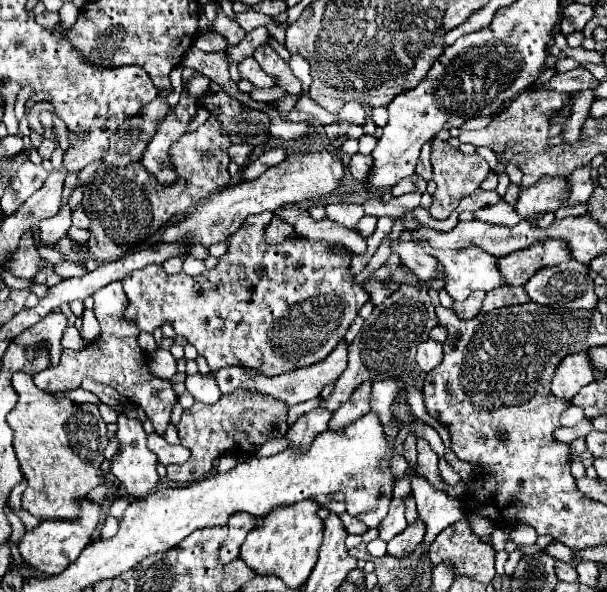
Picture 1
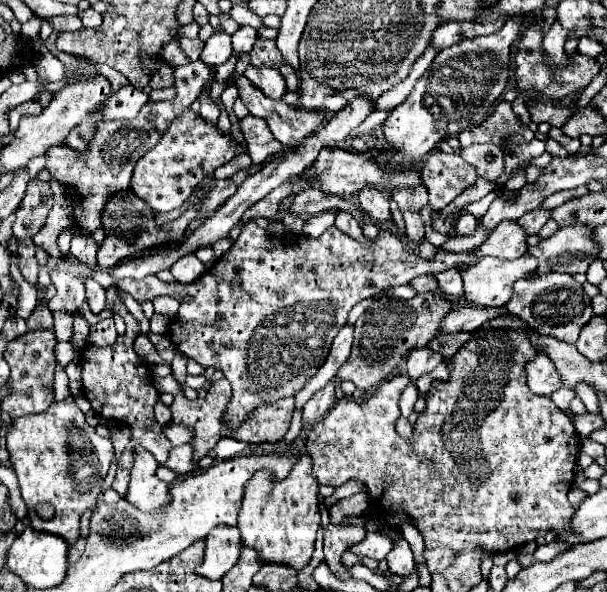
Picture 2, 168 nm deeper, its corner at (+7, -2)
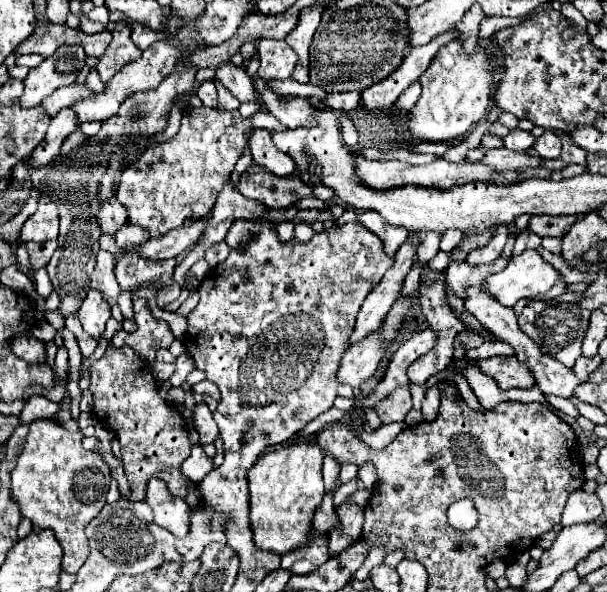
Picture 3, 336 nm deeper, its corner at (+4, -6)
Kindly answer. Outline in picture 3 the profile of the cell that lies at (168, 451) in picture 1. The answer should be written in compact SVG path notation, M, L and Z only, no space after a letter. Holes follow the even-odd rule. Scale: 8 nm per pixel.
M194 445L190 457L182 463L182 473L194 483L200 483L214 469L214 461L204 453L202 445Z

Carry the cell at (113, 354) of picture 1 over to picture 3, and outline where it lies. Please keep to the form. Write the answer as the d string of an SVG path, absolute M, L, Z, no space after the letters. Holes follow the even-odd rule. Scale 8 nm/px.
M108 345L104 357L90 367L90 391L94 393L96 419L114 431L122 445L124 471L132 489L130 501L142 501L146 497L146 485L152 477L162 479L172 495L186 499L194 483L180 473L180 465L188 459L192 443L182 413L160 397L150 365L146 367L128 345L120 349Z

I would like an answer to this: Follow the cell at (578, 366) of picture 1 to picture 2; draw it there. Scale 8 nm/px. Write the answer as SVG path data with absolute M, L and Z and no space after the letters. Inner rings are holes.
M537 355L527 365L527 381L529 381L529 389L535 395L543 395L543 397L551 397L551 393L563 385L557 367L545 355Z

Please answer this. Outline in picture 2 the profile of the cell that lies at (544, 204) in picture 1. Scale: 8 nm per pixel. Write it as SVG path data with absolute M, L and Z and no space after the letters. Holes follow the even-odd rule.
M503 221L501 225L497 225L497 229L493 229L493 233L481 245L481 249L477 249L477 255L471 263L479 261L485 255L493 255L499 259L517 259L525 251L527 251L527 235L521 229L521 225L517 225L517 221Z

